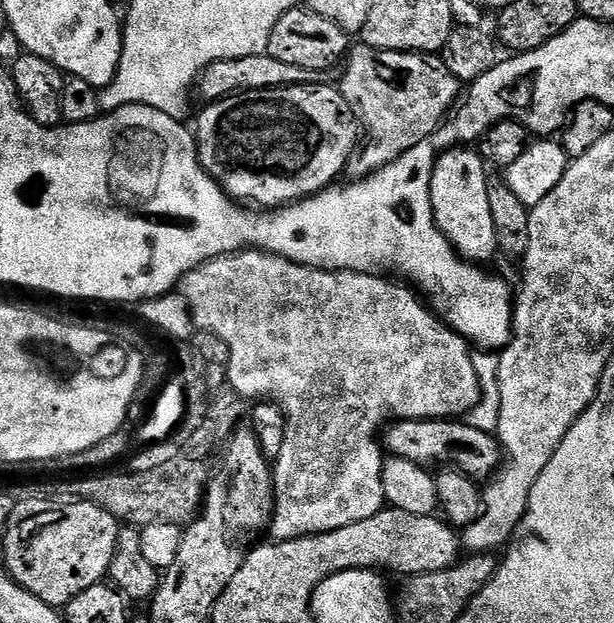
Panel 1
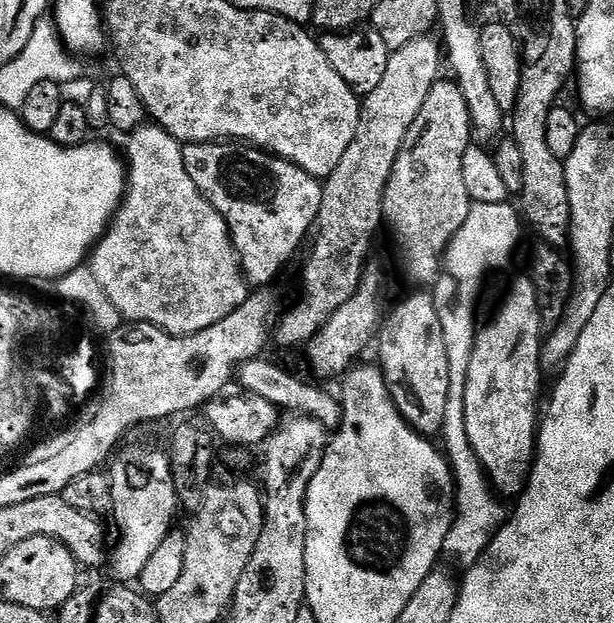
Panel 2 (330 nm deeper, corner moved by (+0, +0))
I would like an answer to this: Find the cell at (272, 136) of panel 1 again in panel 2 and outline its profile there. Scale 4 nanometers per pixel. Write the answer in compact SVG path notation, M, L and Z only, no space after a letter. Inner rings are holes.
M243 142L185 144L183 149L186 174L194 178L194 186L198 186L200 193L212 203L214 210L218 210L218 214L222 214L222 218L227 222L228 232L232 236L232 246L236 249L240 266L244 269L249 285L271 285L272 279L291 262L292 255L296 251L299 253L302 245L309 239L316 223L316 215L322 206L323 183L290 161Z

